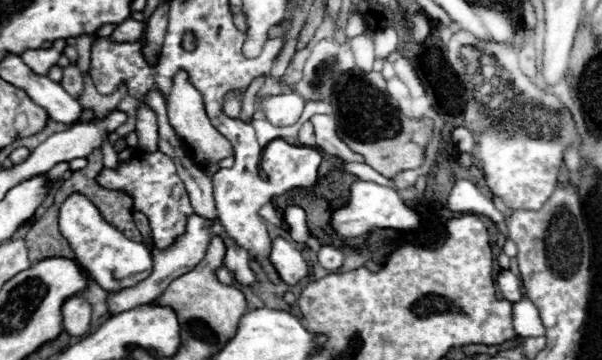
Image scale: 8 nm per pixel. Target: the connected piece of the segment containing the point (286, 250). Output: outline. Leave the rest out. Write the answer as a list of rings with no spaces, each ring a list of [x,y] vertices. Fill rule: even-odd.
[[[275,238],[271,246],[271,264],[289,286],[297,286],[309,274],[309,264],[297,246],[285,238]]]

